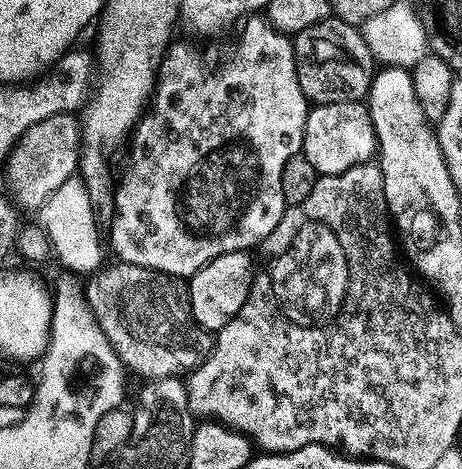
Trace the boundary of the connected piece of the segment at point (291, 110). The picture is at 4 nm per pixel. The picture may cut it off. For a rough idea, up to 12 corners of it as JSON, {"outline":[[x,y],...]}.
{"outline":[[246,17],[210,74],[173,44],[131,145],[191,184],[129,178],[107,246],[185,280],[260,247],[311,103],[292,41]]}

